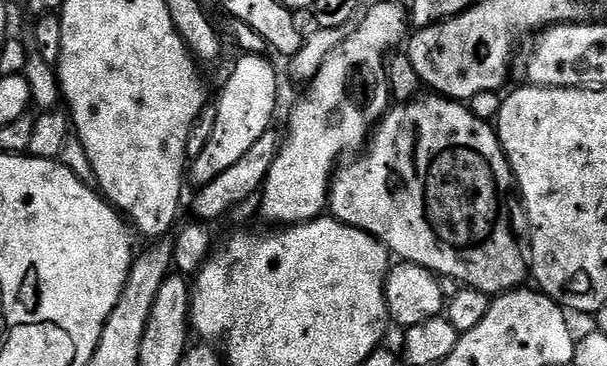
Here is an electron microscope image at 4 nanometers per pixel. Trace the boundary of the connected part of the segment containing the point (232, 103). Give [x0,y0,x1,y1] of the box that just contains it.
[187,55,277,187]

